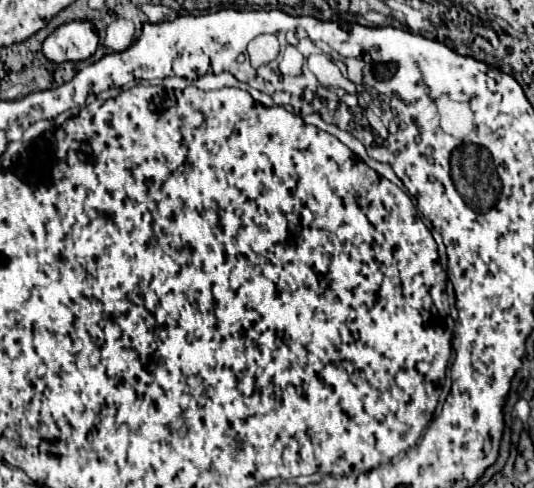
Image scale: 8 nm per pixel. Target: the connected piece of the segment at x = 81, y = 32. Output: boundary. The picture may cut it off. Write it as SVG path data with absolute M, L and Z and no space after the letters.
M69 21L59 25L45 41L43 53L53 63L81 61L95 53L99 45L97 31L89 21Z

